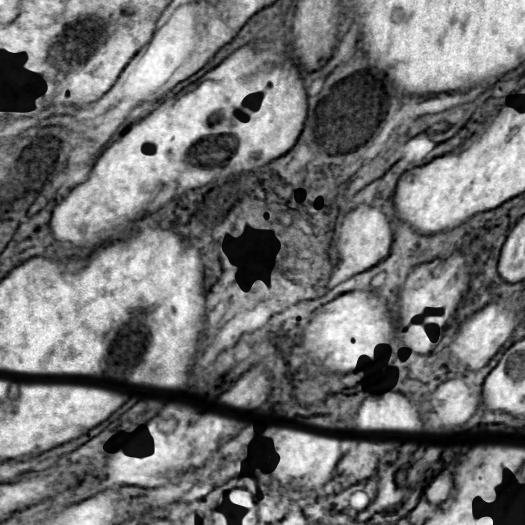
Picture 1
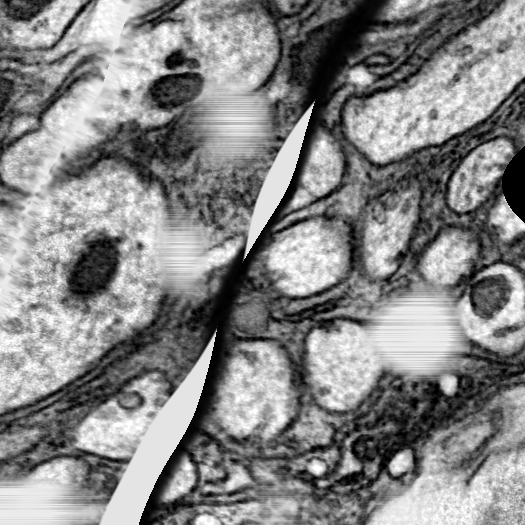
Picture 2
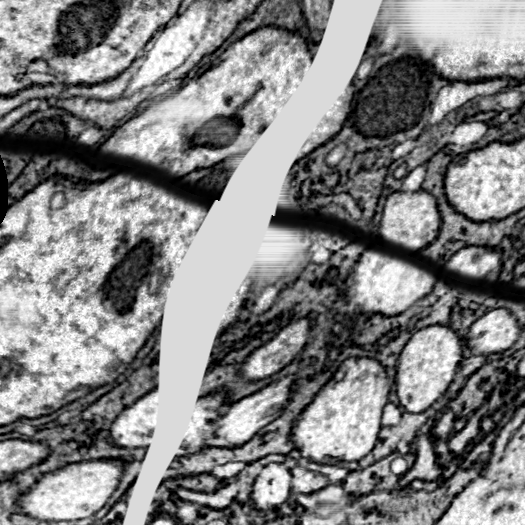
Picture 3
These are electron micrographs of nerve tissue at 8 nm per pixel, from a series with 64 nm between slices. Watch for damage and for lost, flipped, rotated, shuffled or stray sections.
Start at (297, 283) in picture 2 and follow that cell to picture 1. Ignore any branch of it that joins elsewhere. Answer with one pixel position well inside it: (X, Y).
(352, 330)

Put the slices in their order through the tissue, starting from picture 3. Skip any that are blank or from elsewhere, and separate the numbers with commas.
3, 1, 2

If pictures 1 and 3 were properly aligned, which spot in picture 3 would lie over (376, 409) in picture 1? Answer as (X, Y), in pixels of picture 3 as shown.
(425, 341)

